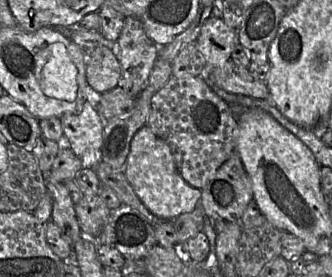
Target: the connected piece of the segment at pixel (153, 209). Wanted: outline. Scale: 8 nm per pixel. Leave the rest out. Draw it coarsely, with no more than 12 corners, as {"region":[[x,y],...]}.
{"region":[[148,125],[134,135],[125,171],[161,220],[200,206],[170,147]]}

